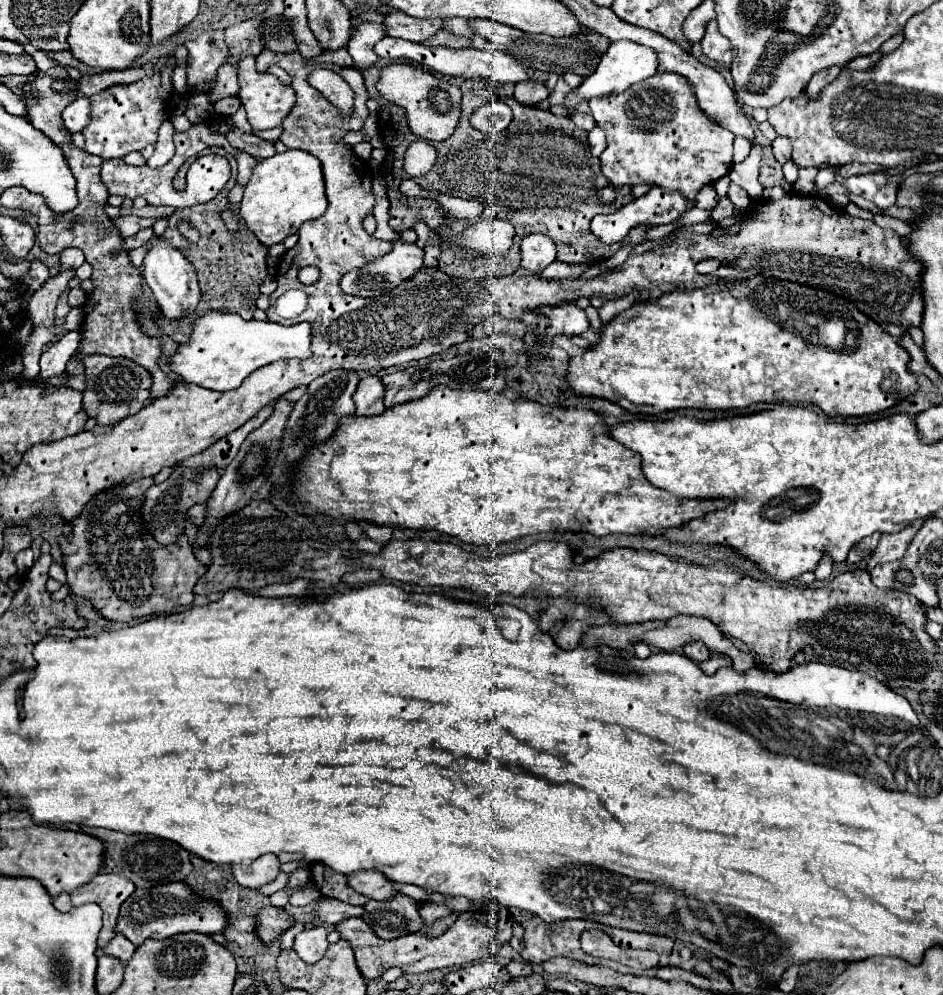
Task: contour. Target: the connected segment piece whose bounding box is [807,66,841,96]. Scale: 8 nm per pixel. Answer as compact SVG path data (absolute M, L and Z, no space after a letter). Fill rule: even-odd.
M833 66L833 68L829 68L829 70L819 70L817 74L813 74L813 78L809 80L809 86L807 86L809 96L817 96L819 90L825 88L829 82L833 82L839 72L841 72L841 68L839 68L839 66Z

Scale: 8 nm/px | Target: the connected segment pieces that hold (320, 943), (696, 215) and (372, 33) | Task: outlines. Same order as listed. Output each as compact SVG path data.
M317 926L317 928L311 928L311 930L303 930L295 936L295 944L293 944L293 950L299 954L299 958L307 964L315 964L319 962L325 952L327 952L327 928L323 926Z
M691 208L687 210L679 220L677 224L679 226L693 226L697 222L707 222L711 218L711 210L699 210L699 208Z
M365 22L365 24L359 24L359 28L355 28L351 32L351 40L349 40L347 48L349 48L349 54L351 54L351 58L359 70L369 68L377 60L373 46L381 38L385 38L385 24Z

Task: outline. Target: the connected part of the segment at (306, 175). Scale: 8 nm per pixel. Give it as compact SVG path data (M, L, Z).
M285 150L271 158L261 160L253 168L253 176L245 186L239 216L247 228L263 242L265 248L283 242L287 236L297 234L299 226L307 220L319 218L327 210L325 182L321 164L315 156L303 150Z

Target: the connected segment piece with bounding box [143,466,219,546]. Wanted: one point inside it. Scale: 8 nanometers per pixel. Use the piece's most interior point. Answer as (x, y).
(165, 506)

